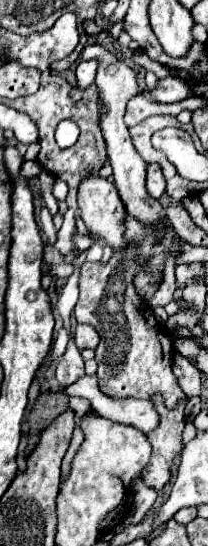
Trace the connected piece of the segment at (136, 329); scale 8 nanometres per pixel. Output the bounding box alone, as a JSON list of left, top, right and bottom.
[73,217,187,409]

